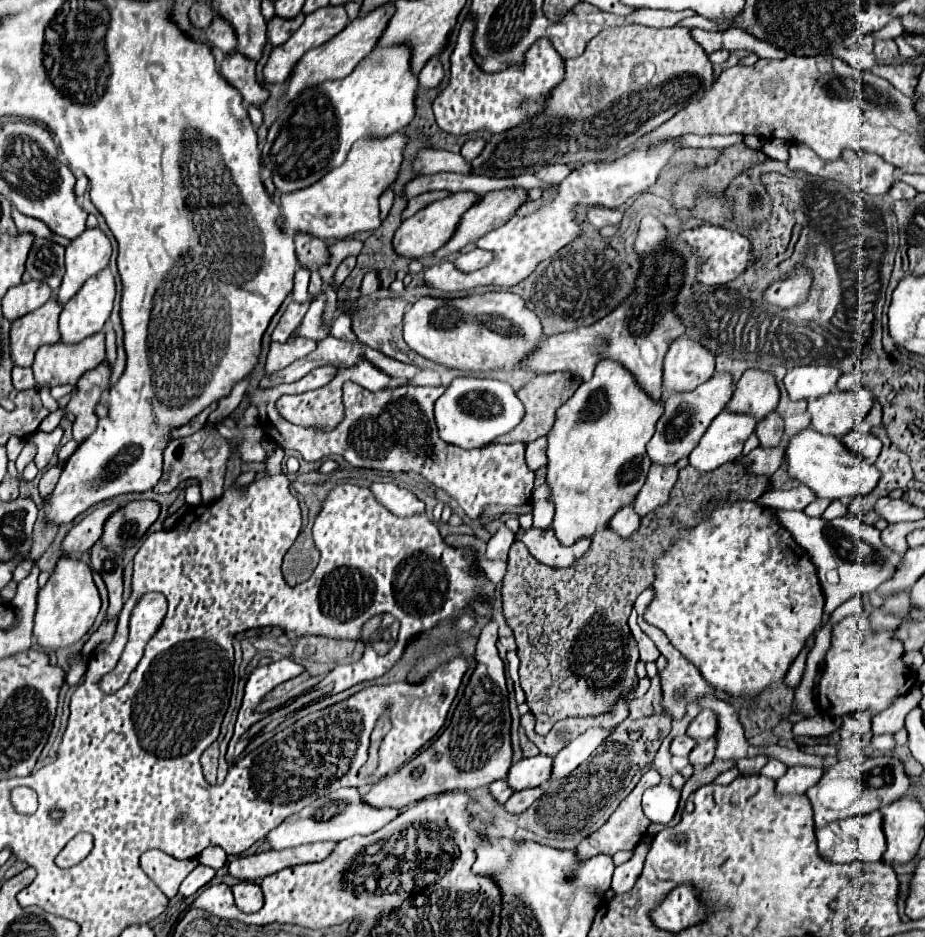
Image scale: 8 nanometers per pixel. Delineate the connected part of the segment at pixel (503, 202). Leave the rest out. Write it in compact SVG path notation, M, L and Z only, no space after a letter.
M519 186L485 194L481 202L477 202L475 206L469 208L469 212L465 212L455 236L449 240L449 244L437 250L435 256L445 258L449 254L459 252L465 244L477 242L477 238L481 238L483 234L509 222L515 216L517 208L527 200L529 200L529 192Z

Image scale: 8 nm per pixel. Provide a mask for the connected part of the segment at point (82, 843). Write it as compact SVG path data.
M79 833L72 838L59 854L59 858L55 860L55 864L59 868L71 868L75 864L79 864L93 848L93 837L88 833Z

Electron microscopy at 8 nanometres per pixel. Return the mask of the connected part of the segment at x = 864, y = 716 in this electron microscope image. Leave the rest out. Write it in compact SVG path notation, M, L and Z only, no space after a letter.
M869 710L855 712L855 714L851 714L851 716L845 718L845 728L851 730L853 734L871 732L871 718L873 718L873 712L869 712Z

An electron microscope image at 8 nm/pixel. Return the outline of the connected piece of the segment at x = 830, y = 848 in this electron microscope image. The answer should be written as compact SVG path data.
M879 812L829 822L827 826L817 828L815 834L817 834L817 844L819 844L819 854L825 860L837 862L837 864L845 864L845 862L853 862L853 860L879 862L883 852L887 850L885 836L883 836L883 830L881 830L881 814Z

